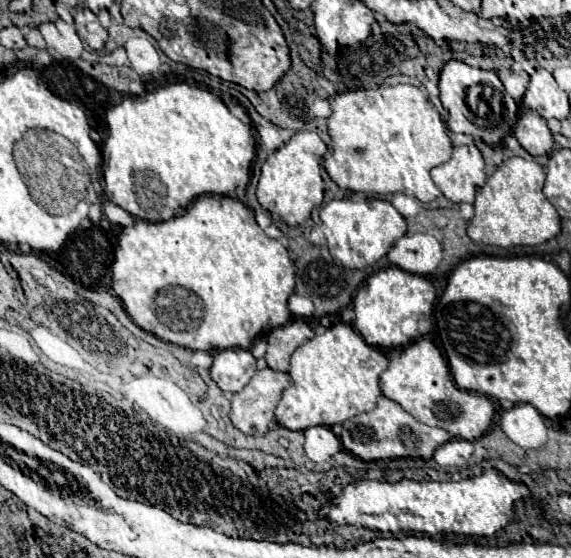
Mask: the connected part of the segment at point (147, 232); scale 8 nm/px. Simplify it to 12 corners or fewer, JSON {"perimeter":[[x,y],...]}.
{"perimeter":[[243,202],[123,228],[133,322],[205,352],[291,322],[289,250]]}

